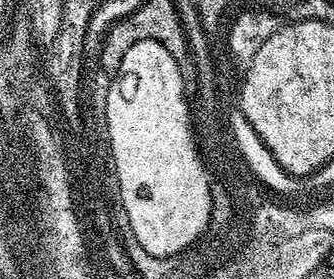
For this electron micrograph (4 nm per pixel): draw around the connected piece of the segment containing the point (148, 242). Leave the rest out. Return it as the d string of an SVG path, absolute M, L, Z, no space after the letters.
M139 41L130 46L127 53L120 55L120 64L114 73L111 85L115 88L114 94L109 96L109 130L115 135L115 156L117 157L117 176L123 179L123 197L125 198L125 213L128 215L126 227L135 243L139 244L154 256L172 256L183 252L207 229L210 222L211 196L205 190L202 182L202 172L198 156L200 154L196 145L196 138L192 131L192 116L188 109L187 96L183 92L181 73L177 68L171 53L159 41Z

